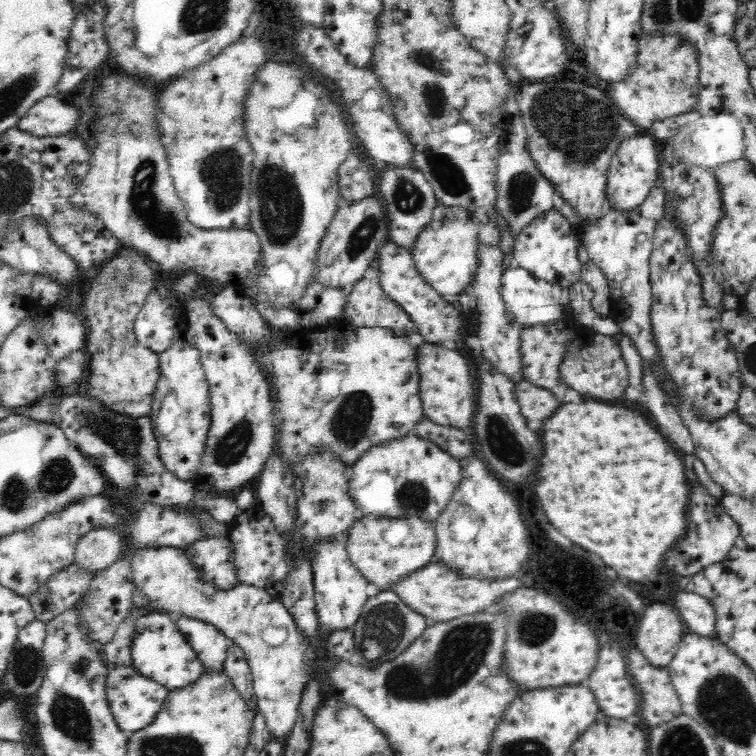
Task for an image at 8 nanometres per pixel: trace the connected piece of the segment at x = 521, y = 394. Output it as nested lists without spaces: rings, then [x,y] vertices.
[[[518,382],[515,386],[516,394],[518,394],[518,402],[524,410],[524,417],[528,418],[530,424],[532,420],[548,420],[560,406],[562,402],[556,398],[556,394],[552,394],[550,390],[538,388],[530,382]]]

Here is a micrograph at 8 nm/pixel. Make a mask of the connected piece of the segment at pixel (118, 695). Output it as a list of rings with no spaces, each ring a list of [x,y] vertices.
[[[112,666],[108,669],[107,676],[107,704],[114,715],[118,726],[127,734],[146,728],[154,722],[156,714],[162,710],[170,689],[158,681],[144,676],[134,667]]]

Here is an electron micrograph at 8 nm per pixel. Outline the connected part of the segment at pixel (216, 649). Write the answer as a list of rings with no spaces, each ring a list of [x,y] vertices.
[[[184,616],[175,617],[175,625],[196,651],[205,670],[223,670],[230,640],[216,625]]]

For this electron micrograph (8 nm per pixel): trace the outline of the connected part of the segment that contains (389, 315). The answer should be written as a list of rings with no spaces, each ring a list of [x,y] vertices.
[[[377,271],[370,272],[362,277],[353,288],[348,291],[348,301],[344,308],[344,318],[350,327],[388,327],[400,336],[417,335],[416,324],[410,315],[404,311],[400,303],[396,303],[380,285],[380,277]]]

